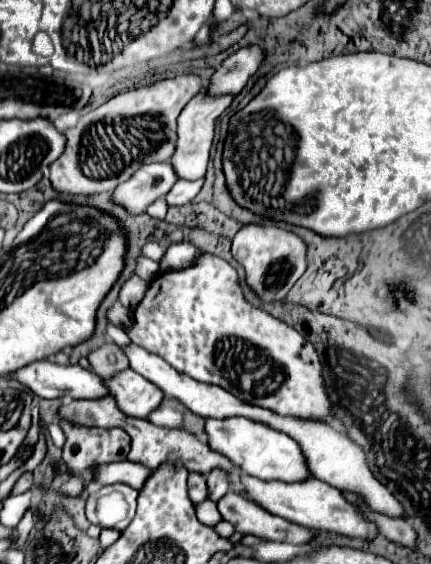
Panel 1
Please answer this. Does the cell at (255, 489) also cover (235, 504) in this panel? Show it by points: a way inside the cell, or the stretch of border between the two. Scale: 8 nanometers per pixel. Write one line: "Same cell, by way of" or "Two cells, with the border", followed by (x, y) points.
Two cells, with the border (243, 495), (251, 502), (259, 504), (264, 511), (298, 524)

